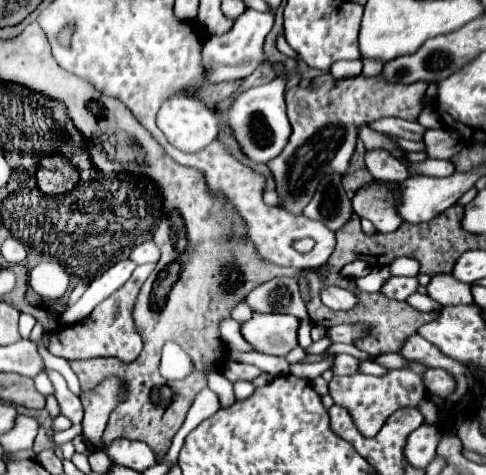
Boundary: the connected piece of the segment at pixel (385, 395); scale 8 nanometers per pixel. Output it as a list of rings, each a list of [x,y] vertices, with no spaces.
[[[411,361],[407,369],[389,371],[385,377],[375,377],[375,375],[365,375],[365,373],[347,375],[347,377],[335,375],[329,383],[329,395],[333,397],[337,405],[349,409],[357,429],[363,431],[365,437],[375,437],[377,431],[383,427],[387,415],[403,407],[417,407],[419,401],[425,397],[425,385],[421,379],[423,371],[427,371],[427,367]]]

